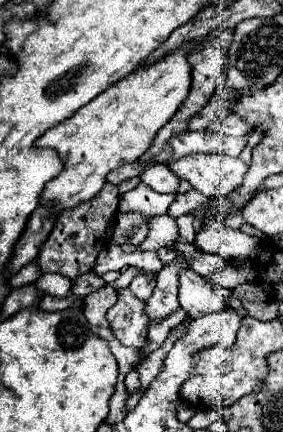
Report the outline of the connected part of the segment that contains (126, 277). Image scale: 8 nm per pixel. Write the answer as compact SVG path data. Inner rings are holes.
M129 267L126 271L121 273L117 281L111 282L108 285L115 289L127 288L130 285L133 278L137 276L138 274L153 275L153 277L156 276L155 274L151 272L147 272L143 269L139 269L138 267Z

